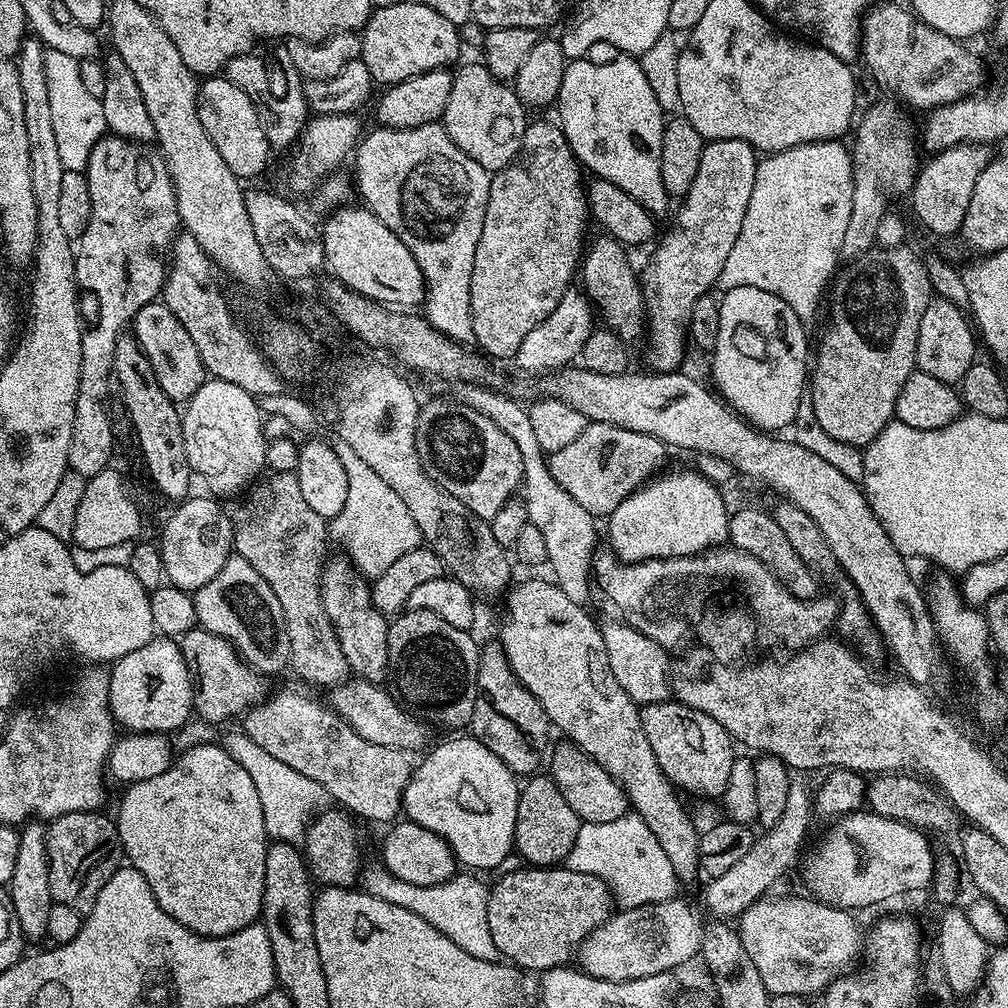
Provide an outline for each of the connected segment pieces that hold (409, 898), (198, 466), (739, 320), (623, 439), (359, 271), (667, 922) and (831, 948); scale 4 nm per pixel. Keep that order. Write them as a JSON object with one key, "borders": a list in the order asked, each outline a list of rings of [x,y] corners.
{"borders":[[[[376,866],[376,868],[365,867],[358,877],[358,884],[363,891],[368,892],[374,898],[382,898],[382,902],[391,902],[393,906],[402,906],[402,910],[410,910],[410,914],[418,914],[418,918],[426,918],[426,922],[430,922],[434,930],[446,934],[446,938],[450,938],[454,946],[462,946],[466,954],[474,954],[474,958],[482,958],[486,962],[495,964],[501,959],[501,955],[498,946],[494,946],[494,937],[490,934],[490,922],[486,922],[489,889],[486,884],[484,888],[482,881],[472,877],[475,875],[464,875],[468,876],[457,874],[438,886],[410,886],[410,882],[402,882],[394,878],[383,866]]],[[[205,379],[187,401],[181,415],[187,462],[193,473],[204,480],[209,493],[220,498],[243,493],[263,473],[267,465],[268,438],[264,436],[262,419],[259,401],[225,379]]],[[[738,286],[734,290],[723,293],[719,297],[720,301],[720,321],[718,322],[718,342],[710,349],[710,380],[714,385],[715,391],[719,393],[725,404],[729,408],[736,411],[739,416],[744,417],[753,428],[761,429],[769,434],[779,433],[779,428],[784,428],[796,415],[800,412],[800,399],[806,396],[806,381],[810,376],[810,348],[808,352],[808,336],[806,326],[798,318],[798,314],[794,314],[794,310],[790,310],[790,306],[778,298],[774,294],[770,294],[766,290],[758,290],[754,286]]],[[[585,423],[582,434],[574,442],[562,446],[562,450],[547,457],[554,482],[583,506],[590,515],[607,518],[618,506],[661,471],[664,459],[670,455],[668,445],[650,434],[638,434],[638,430],[622,430],[613,424]]],[[[341,206],[325,224],[322,224],[324,241],[324,258],[327,267],[337,281],[344,287],[377,300],[379,304],[395,306],[400,310],[412,310],[424,302],[424,279],[422,270],[418,270],[418,262],[414,262],[414,254],[406,250],[406,242],[390,230],[366,206],[352,208]]],[[[681,898],[663,900],[657,904],[643,904],[637,908],[625,908],[609,916],[606,923],[595,928],[578,946],[579,967],[595,980],[637,980],[654,974],[672,972],[687,960],[697,959],[700,944],[704,941],[705,921]]],[[[788,896],[785,900],[772,899],[757,900],[738,917],[740,941],[746,954],[750,954],[750,962],[754,962],[758,970],[758,978],[762,978],[762,986],[766,986],[769,997],[790,994],[811,998],[815,992],[816,995],[823,993],[833,980],[845,975],[853,967],[851,964],[859,952],[861,955],[862,932],[860,936],[860,928],[852,917],[855,915],[842,908],[833,908],[830,904],[822,904],[815,898],[803,900],[800,896]]]]}

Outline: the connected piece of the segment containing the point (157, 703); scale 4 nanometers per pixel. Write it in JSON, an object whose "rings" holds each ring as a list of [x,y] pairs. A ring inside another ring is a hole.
{"rings":[[[157,635],[146,646],[138,646],[138,650],[130,650],[130,654],[115,661],[108,678],[108,698],[121,729],[126,728],[129,733],[174,734],[194,716],[192,675],[179,643]]]}

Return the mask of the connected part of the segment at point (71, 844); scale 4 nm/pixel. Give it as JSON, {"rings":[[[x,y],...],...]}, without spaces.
{"rings":[[[97,810],[57,816],[47,825],[44,838],[52,899],[57,904],[74,906],[74,910],[82,914],[94,910],[94,902],[98,902],[98,890],[110,882],[110,874],[114,874],[122,864],[116,821],[111,815],[103,816],[102,813]]]}

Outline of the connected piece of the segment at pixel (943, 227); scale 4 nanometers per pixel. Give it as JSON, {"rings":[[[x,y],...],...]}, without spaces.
{"rings":[[[959,144],[935,153],[923,161],[912,183],[910,199],[912,212],[916,220],[928,232],[936,236],[953,236],[959,233],[964,221],[966,206],[970,206],[970,198],[974,198],[974,186],[978,186],[978,178],[982,170],[994,158],[993,149],[986,144]]]}

